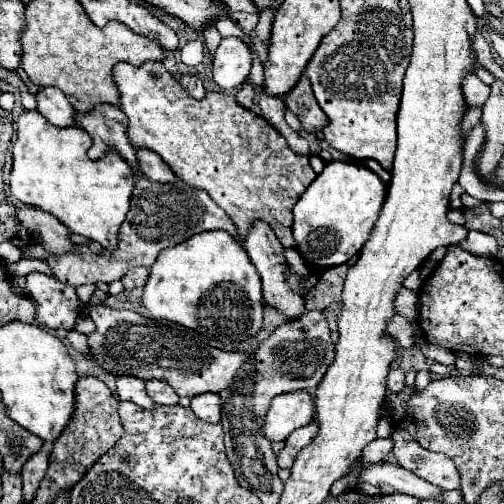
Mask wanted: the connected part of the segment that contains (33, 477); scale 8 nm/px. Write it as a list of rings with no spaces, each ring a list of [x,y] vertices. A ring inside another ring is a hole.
[[[43,443],[43,451],[39,451],[39,455],[31,455],[31,459],[23,465],[21,477],[23,477],[25,501],[31,501],[35,497],[35,491],[39,489],[39,483],[47,471],[47,465],[49,465],[51,447],[53,447],[53,443]]]

